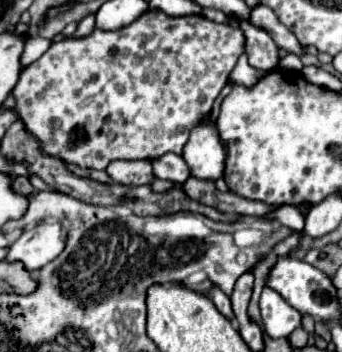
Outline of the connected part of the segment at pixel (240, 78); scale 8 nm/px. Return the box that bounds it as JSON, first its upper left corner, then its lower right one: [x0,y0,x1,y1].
[230,54,266,86]

